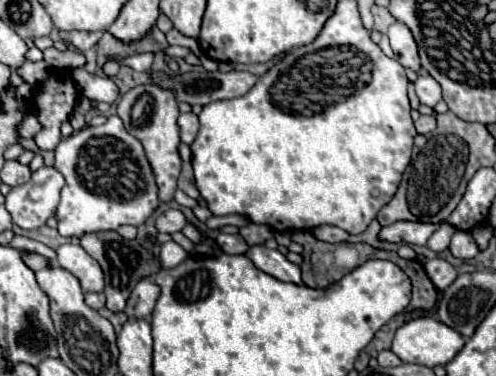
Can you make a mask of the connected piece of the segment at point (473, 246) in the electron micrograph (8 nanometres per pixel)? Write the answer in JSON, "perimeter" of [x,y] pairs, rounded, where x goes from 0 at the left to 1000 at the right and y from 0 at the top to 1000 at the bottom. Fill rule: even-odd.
{"perimeter":[[[919,614],[911,641],[907,641],[907,668],[915,684],[923,689],[952,689],[968,673],[968,657],[964,646],[956,641],[956,630],[944,620],[944,614]]]}

